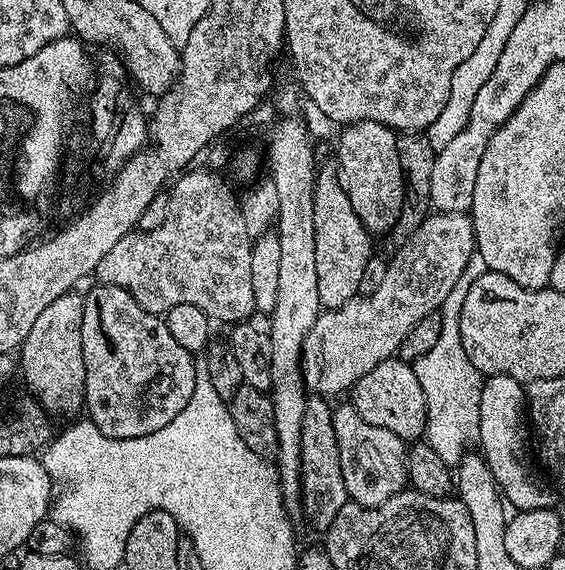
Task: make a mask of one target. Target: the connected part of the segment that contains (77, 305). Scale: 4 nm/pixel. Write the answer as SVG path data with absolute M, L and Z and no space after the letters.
M75 291L54 298L38 319L30 334L18 349L18 372L24 375L24 384L29 393L44 407L49 417L72 416L84 408L86 366L82 362L82 314L84 297Z

